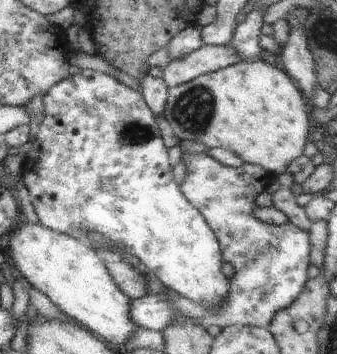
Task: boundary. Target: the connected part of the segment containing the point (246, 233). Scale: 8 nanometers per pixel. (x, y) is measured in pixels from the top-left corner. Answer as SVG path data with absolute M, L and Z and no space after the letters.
M191 141L179 142L182 150L182 161L185 162L184 181L180 185L181 192L185 198L205 218L209 228L215 233L217 242L222 250L223 262L229 262L235 268L235 275L230 280L228 299L220 309L209 311L200 304L177 294L176 292L164 290L159 295L145 293L138 299L130 300L130 319L137 327L151 329L157 332L162 330L179 317L191 317L205 328L216 324L222 328L227 325L241 325L268 328L273 315L282 308L292 304L296 296L300 295L308 281L307 268L310 265L311 241L309 231L297 228L293 223L274 225L259 220L254 215L257 206L257 196L265 192L267 187L274 181L269 171L259 165L244 163L239 167L225 166L213 157L205 153L206 149L201 143Z

